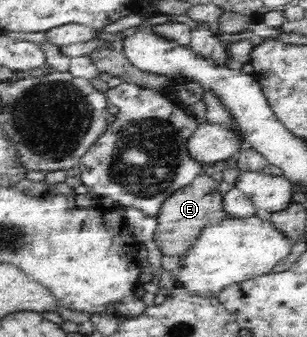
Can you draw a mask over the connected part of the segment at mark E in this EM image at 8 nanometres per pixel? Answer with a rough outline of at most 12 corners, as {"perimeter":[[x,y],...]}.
{"perimeter":[[205,172],[169,194],[155,216],[162,255],[180,256],[228,216]]}

